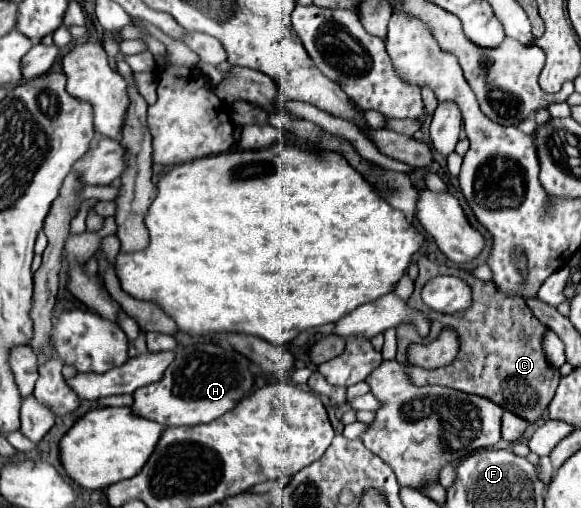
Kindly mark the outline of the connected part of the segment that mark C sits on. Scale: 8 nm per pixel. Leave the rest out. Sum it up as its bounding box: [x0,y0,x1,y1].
[397,257,559,423]

